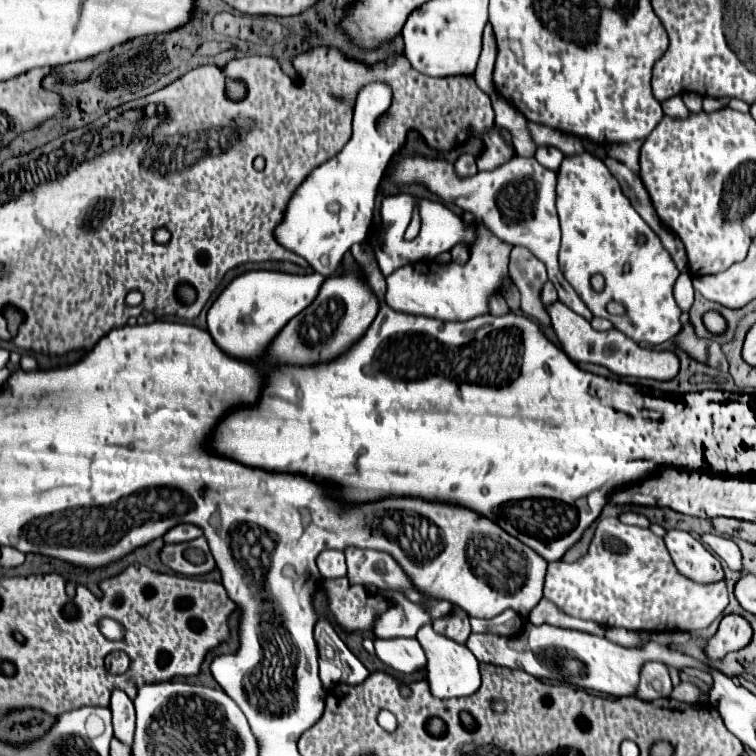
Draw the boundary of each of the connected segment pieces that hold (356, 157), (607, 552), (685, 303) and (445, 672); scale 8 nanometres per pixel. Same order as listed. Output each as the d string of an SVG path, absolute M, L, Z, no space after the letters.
M370 82L360 88L354 106L350 142L342 148L342 152L308 174L308 178L294 190L284 212L284 222L274 230L274 238L280 246L302 256L322 276L330 276L338 268L350 246L360 242L362 226L372 224L376 190L386 166L398 152L398 148L382 140L376 130L376 120L390 104L392 88L386 82Z
M602 518L596 526L594 538L590 542L588 552L576 562L550 562L544 596L558 604L566 614L594 620L602 626L618 626L634 632L672 632L672 630L688 630L698 632L706 628L722 610L728 606L726 582L716 582L710 586L702 586L682 576L664 544L662 538L654 536L648 528L622 524L618 518Z
M680 274L680 278L676 280L674 298L676 298L676 304L680 306L682 312L688 312L688 310L692 308L692 302L694 302L694 288L692 288L692 278L690 278L688 274Z
M426 624L418 630L416 640L420 642L424 654L426 654L426 670L428 670L428 682L430 682L430 692L436 698L460 698L460 696L470 696L480 688L480 670L478 670L478 660L474 654L464 646L454 642L452 638L444 634L436 634L432 624Z

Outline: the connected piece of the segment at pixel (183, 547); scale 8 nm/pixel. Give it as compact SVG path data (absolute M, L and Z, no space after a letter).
M204 536L182 544L166 544L160 558L166 566L184 576L202 576L216 568Z

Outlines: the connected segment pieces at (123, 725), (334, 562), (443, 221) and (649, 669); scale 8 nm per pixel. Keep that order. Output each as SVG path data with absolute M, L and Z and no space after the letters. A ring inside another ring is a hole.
M114 690L110 698L110 710L112 710L112 722L114 722L114 736L132 746L134 736L134 704L122 690Z
M326 550L318 556L318 568L324 578L346 576L346 562L342 550Z
M396 194L396 196L388 196L382 200L380 206L380 234L376 234L376 230L372 232L370 244L374 248L374 256L376 262L380 266L380 272L384 276L390 276L396 268L408 264L408 262L418 262L422 258L436 258L442 252L448 252L452 246L466 242L468 246L474 242L476 232L474 226L466 226L462 222L462 218L458 214L454 214L452 210L448 210L444 204L440 202L432 202L432 200L418 200L410 194ZM418 204L418 212L422 218L422 226L420 226L420 234L406 242L404 240L404 232L410 224L412 218L412 210Z
M646 662L640 672L640 686L636 696L648 702L658 698L668 698L670 692L672 692L672 682L668 666L660 662Z

